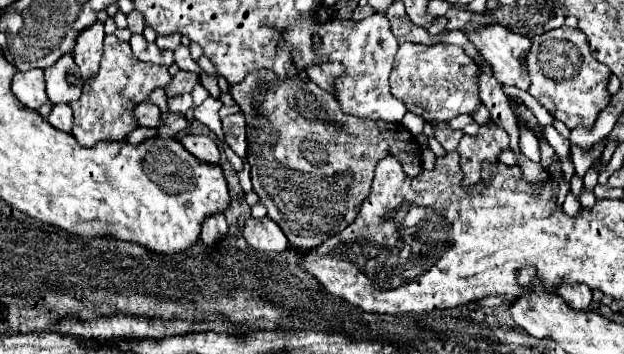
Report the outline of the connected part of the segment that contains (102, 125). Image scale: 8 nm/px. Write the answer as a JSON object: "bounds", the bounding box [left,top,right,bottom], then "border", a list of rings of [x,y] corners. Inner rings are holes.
{"bounds":[69,35,171,147],"border":[[[107,35],[99,73],[83,85],[81,97],[69,103],[75,119],[71,135],[81,147],[93,147],[99,141],[123,141],[135,127],[139,127],[133,115],[135,105],[139,105],[139,101],[147,101],[153,89],[165,89],[169,81],[171,75],[165,65],[139,61],[133,57],[129,43],[119,41],[115,35]]]}

